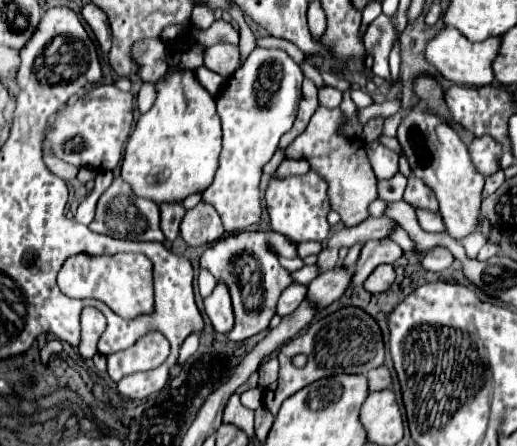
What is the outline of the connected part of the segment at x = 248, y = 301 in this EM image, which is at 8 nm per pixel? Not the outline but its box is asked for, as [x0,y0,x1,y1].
[200,231,294,341]

